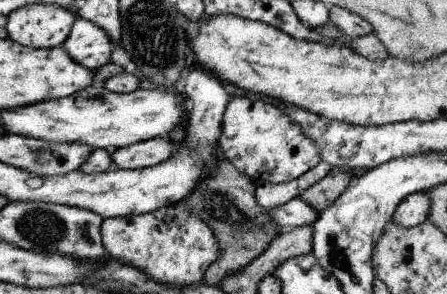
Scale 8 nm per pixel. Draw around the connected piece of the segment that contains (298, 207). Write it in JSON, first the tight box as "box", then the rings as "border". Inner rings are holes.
{"box":[270,198,320,231],"border":[[[302,198],[291,199],[288,203],[270,211],[270,213],[283,231],[291,231],[302,226],[312,226],[320,215]]]}

